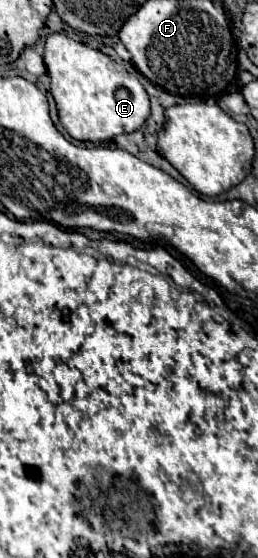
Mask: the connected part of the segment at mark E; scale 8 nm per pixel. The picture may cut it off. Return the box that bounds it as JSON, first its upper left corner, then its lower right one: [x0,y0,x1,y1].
[43,33,151,141]

